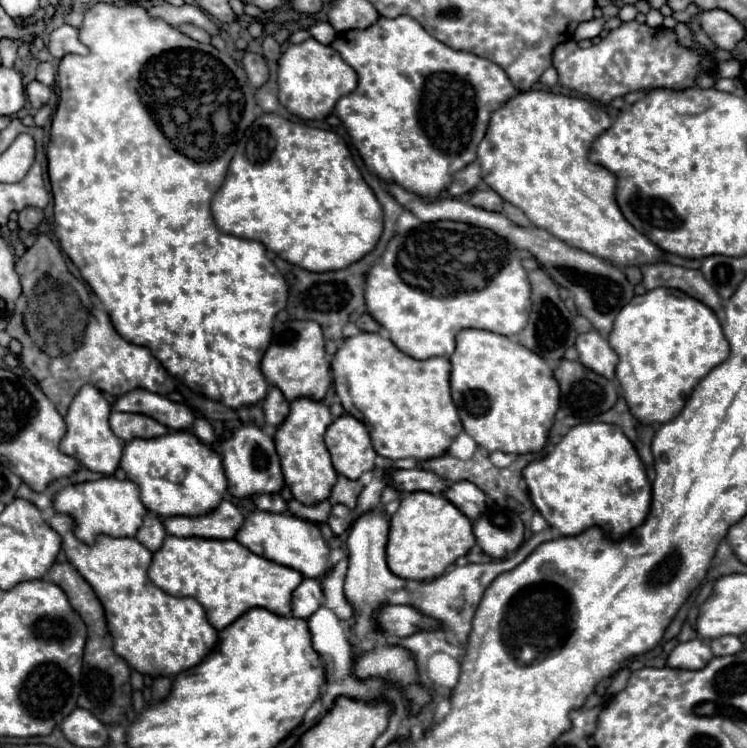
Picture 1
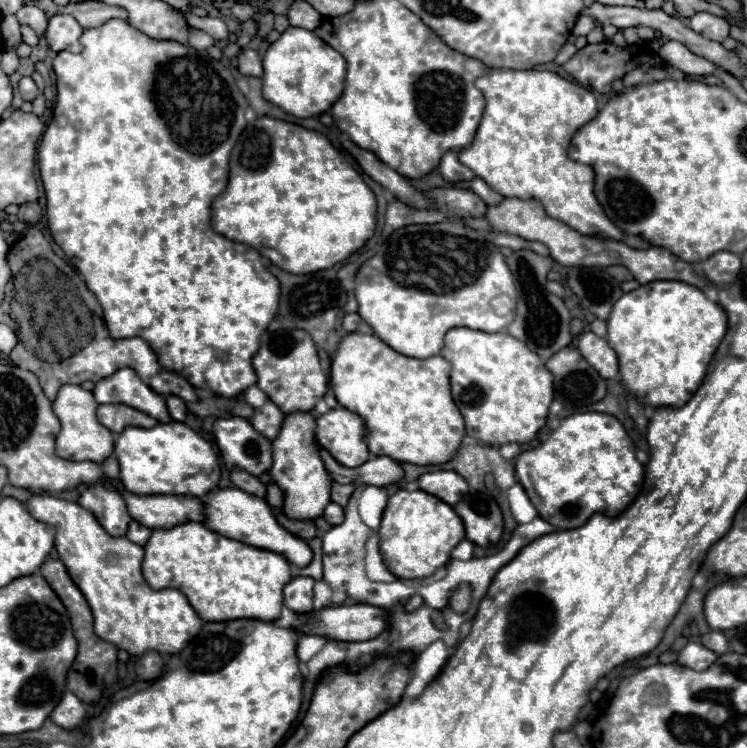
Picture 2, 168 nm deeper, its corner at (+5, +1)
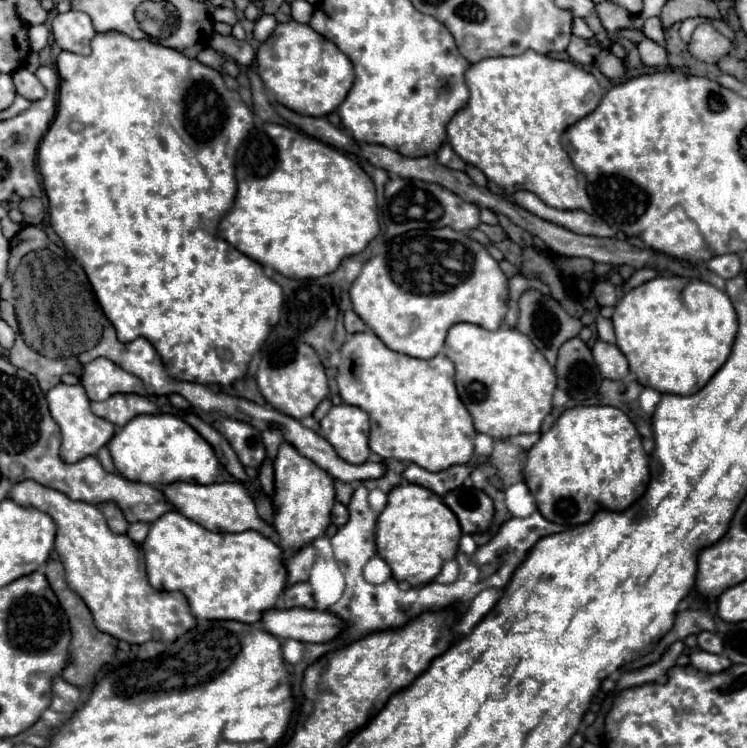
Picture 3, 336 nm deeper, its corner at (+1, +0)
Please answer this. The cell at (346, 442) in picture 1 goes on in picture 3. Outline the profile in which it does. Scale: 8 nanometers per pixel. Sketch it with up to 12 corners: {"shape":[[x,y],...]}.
{"shape":[[332,405],[320,431],[348,463],[368,459],[370,417]]}

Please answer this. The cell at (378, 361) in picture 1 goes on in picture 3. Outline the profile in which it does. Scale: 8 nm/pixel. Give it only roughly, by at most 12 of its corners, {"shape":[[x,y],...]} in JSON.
{"shape":[[340,349],[338,391],[382,459],[470,463],[476,429],[446,355]]}

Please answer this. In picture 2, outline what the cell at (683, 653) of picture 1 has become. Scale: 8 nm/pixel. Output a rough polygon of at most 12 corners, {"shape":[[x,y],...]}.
{"shape":[[688,642],[678,652],[678,664],[704,670],[716,654],[700,642]]}

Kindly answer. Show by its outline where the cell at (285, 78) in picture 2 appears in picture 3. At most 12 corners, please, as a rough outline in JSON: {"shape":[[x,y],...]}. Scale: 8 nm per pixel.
{"shape":[[296,21],[255,62],[271,99],[324,117],[354,81],[350,59]]}

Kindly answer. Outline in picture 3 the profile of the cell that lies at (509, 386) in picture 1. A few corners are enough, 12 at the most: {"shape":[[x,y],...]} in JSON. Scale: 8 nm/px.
{"shape":[[456,323],[442,353],[478,433],[536,433],[556,373],[518,329]]}

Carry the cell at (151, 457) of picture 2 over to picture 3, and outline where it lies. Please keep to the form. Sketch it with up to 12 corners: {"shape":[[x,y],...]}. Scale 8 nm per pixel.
{"shape":[[168,413],[134,417],[108,449],[148,485],[210,485],[212,445]]}

